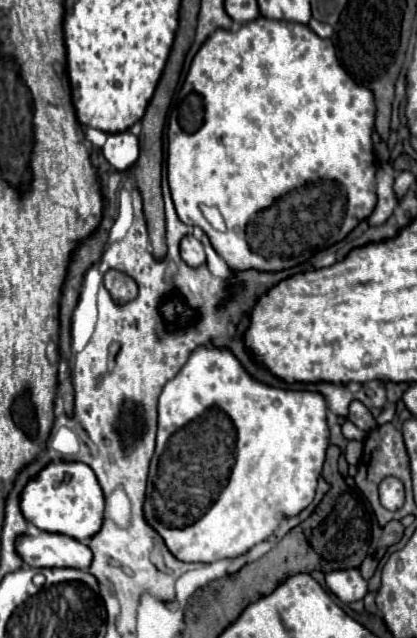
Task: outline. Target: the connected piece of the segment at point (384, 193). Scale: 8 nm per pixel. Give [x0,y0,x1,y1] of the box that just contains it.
[368,177,398,225]

